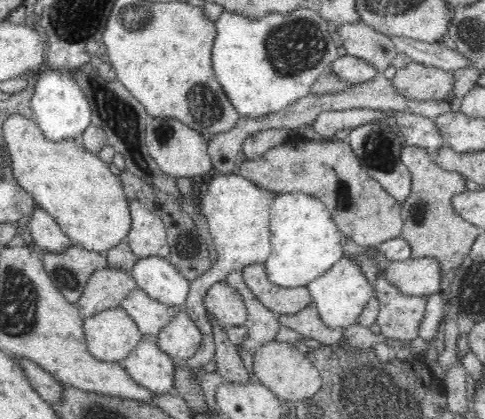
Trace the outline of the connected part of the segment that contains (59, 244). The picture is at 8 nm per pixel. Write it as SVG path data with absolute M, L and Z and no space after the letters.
M34 207L29 228L33 237L34 248L40 252L63 253L71 247L72 241L67 237L55 219L41 207Z

